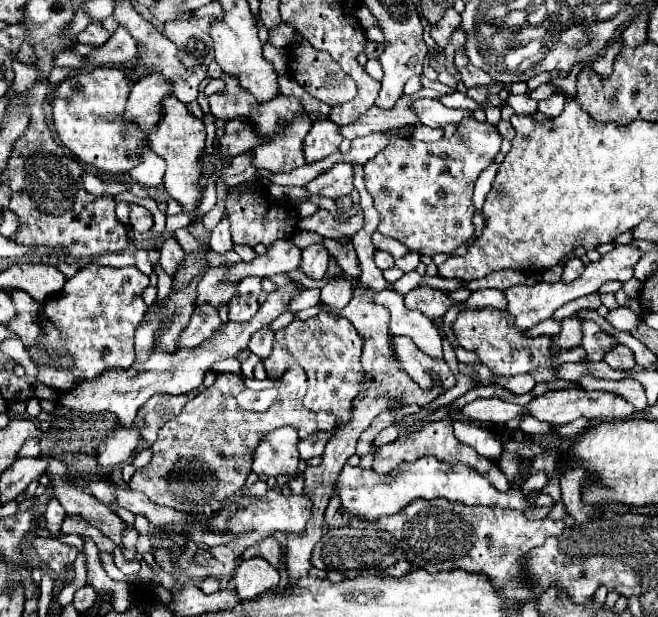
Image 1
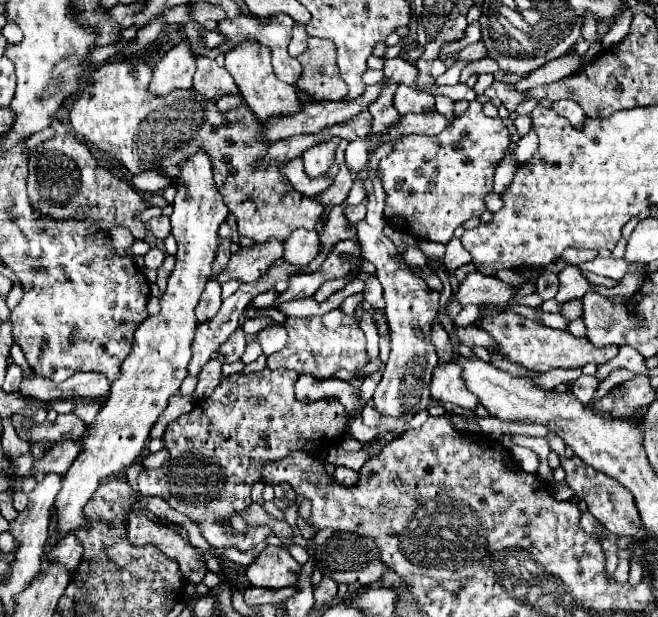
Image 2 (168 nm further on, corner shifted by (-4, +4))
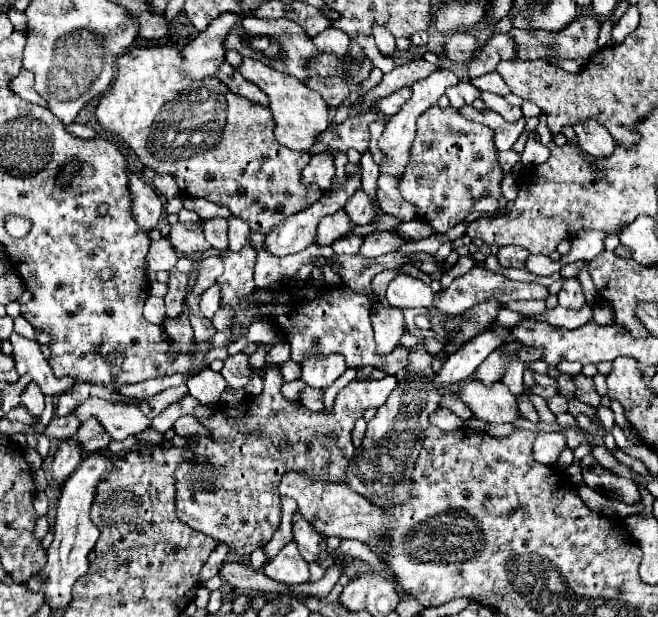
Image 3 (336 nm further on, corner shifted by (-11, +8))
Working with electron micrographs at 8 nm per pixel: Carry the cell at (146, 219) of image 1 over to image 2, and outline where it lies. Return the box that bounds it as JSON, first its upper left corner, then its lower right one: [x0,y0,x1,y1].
[148,216,170,238]

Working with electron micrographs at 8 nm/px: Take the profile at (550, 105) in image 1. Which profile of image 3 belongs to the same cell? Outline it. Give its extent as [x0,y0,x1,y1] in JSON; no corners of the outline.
[575,120,617,158]

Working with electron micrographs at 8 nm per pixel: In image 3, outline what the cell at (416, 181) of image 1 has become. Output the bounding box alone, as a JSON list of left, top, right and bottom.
[399,104,503,234]

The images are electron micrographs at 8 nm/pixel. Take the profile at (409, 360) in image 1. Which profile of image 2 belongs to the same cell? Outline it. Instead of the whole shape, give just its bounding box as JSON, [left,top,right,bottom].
[430,362,478,410]

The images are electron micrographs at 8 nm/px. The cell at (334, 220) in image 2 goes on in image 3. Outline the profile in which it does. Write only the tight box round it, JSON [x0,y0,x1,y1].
[345,190,379,226]

